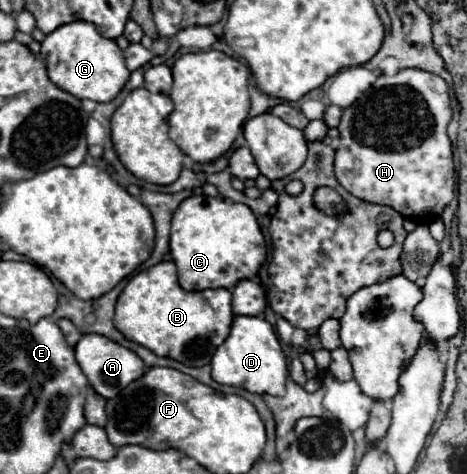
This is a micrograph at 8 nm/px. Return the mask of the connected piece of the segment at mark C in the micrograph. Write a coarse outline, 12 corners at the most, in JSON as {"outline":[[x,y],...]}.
{"outline":[[192,195],[172,215],[182,289],[252,279],[266,241],[250,207]]}

